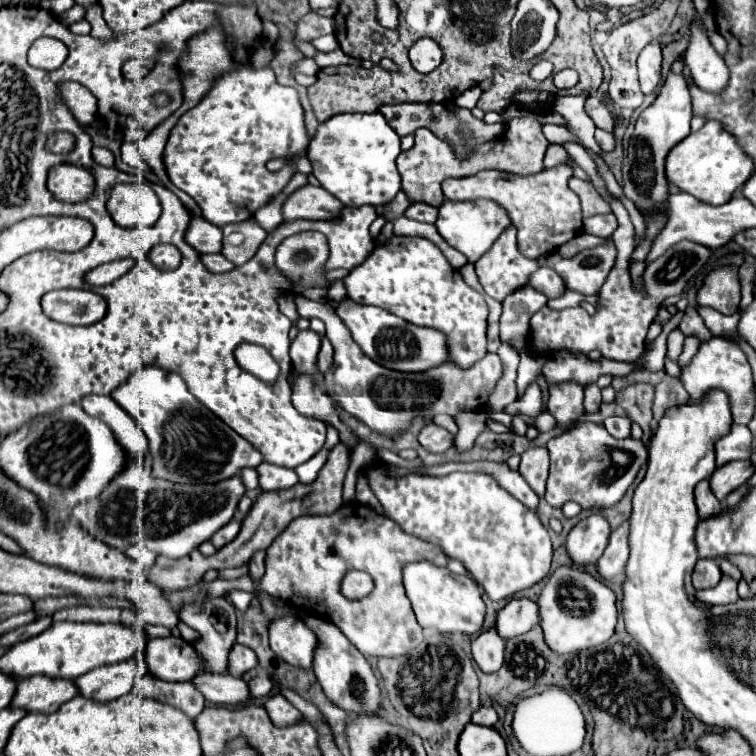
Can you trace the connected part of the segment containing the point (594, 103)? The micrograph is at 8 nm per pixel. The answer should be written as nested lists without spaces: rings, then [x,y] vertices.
[[[588,96],[586,98],[586,114],[594,120],[594,124],[606,132],[612,132],[614,130],[614,118],[612,114],[608,112],[608,108],[596,98],[596,96]]]

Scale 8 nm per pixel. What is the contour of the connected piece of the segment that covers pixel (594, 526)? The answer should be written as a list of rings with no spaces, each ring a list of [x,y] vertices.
[[[592,514],[580,520],[568,534],[566,552],[576,566],[596,564],[602,556],[610,536],[610,526],[600,514]]]

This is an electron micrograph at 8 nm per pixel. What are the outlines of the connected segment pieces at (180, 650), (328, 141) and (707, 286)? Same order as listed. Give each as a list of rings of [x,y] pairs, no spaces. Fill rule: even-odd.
[[[148,638],[146,654],[136,654],[134,660],[146,662],[148,672],[166,682],[192,680],[202,672],[202,660],[194,646],[182,638]]]
[[[380,112],[372,114],[336,114],[320,122],[306,150],[312,162],[312,174],[320,186],[336,196],[344,206],[384,206],[400,192],[396,158],[400,154],[400,136],[388,126]]]
[[[722,266],[706,274],[696,292],[696,306],[710,306],[722,314],[734,314],[740,304],[740,282],[736,266]]]

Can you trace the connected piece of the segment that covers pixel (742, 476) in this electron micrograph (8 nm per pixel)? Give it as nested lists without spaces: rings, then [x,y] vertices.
[[[734,460],[734,462],[728,462],[714,470],[714,474],[710,476],[710,488],[712,488],[714,496],[720,502],[724,502],[724,498],[732,490],[742,486],[752,474],[754,474],[754,466],[750,460]]]

